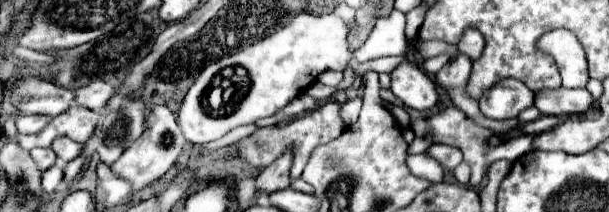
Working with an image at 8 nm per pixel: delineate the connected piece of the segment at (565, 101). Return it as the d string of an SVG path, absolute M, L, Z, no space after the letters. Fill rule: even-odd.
M540 89L534 91L534 105L542 115L574 115L592 105L592 95L588 89Z

